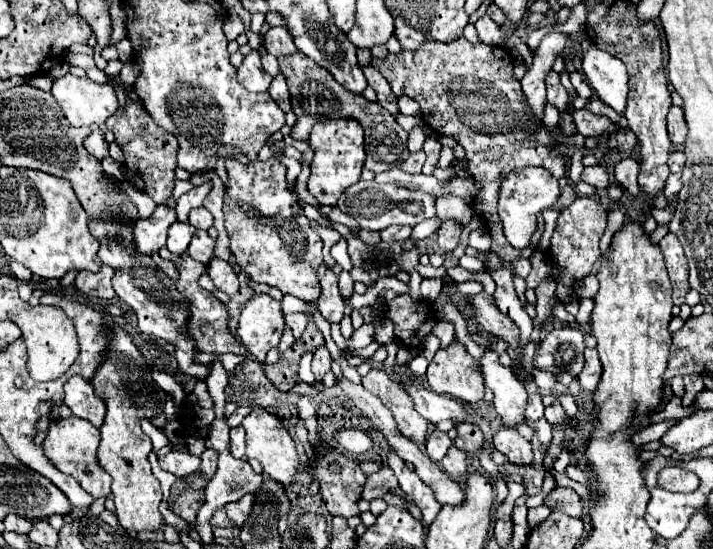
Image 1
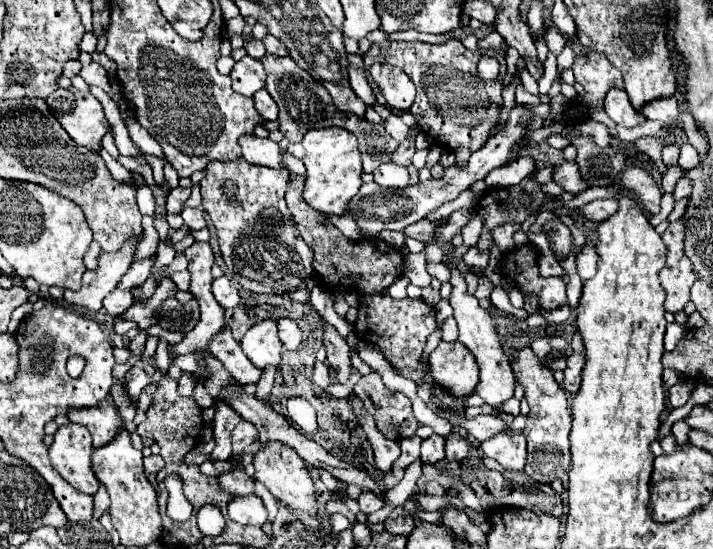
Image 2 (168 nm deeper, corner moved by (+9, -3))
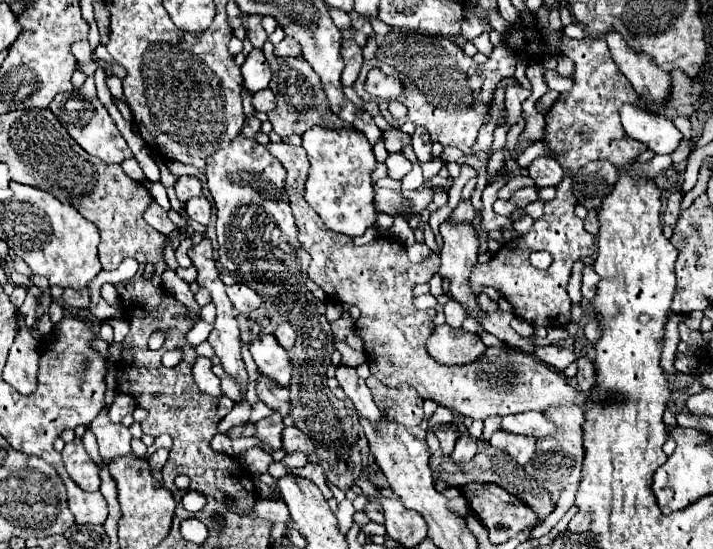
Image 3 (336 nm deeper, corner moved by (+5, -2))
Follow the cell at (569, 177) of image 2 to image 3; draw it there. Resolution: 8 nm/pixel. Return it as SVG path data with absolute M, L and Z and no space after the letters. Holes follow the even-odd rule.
M536 157L528 165L528 171L530 171L530 177L536 181L538 187L558 185L564 179L562 165L558 165L558 161L554 161L552 157Z

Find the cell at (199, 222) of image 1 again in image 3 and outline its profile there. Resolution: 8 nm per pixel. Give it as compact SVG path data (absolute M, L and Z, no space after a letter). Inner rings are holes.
M204 195L190 199L186 203L186 211L188 211L188 217L192 221L198 221L200 225L208 225L208 221L210 221L210 203Z

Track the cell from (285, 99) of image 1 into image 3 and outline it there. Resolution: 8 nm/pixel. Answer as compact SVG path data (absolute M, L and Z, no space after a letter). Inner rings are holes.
M262 89L258 93L254 93L254 99L252 99L252 105L256 107L256 111L262 111L262 113L270 113L276 105L276 99L274 99L274 93L270 89Z

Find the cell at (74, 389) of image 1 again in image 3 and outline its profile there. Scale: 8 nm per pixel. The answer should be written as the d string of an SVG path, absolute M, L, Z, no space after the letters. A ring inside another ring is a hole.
M104 407L102 413L98 413L98 417L88 425L88 429L98 439L102 459L108 461L108 459L114 459L114 457L132 455L132 449L130 449L132 435L130 435L128 427L124 427L122 423L112 423L110 421L108 407Z

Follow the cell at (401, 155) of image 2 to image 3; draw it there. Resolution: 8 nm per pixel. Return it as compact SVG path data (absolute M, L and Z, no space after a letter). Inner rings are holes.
M392 129L392 131L384 131L384 141L386 141L386 149L388 153L402 153L402 147L412 143L412 135L402 133L400 129Z

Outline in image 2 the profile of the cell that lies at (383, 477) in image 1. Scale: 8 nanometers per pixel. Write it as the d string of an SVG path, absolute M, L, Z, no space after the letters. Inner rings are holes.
M362 492L360 498L358 498L358 504L360 504L360 510L364 514L372 514L372 512L376 512L376 510L380 510L384 506L380 496L376 496L372 492Z

